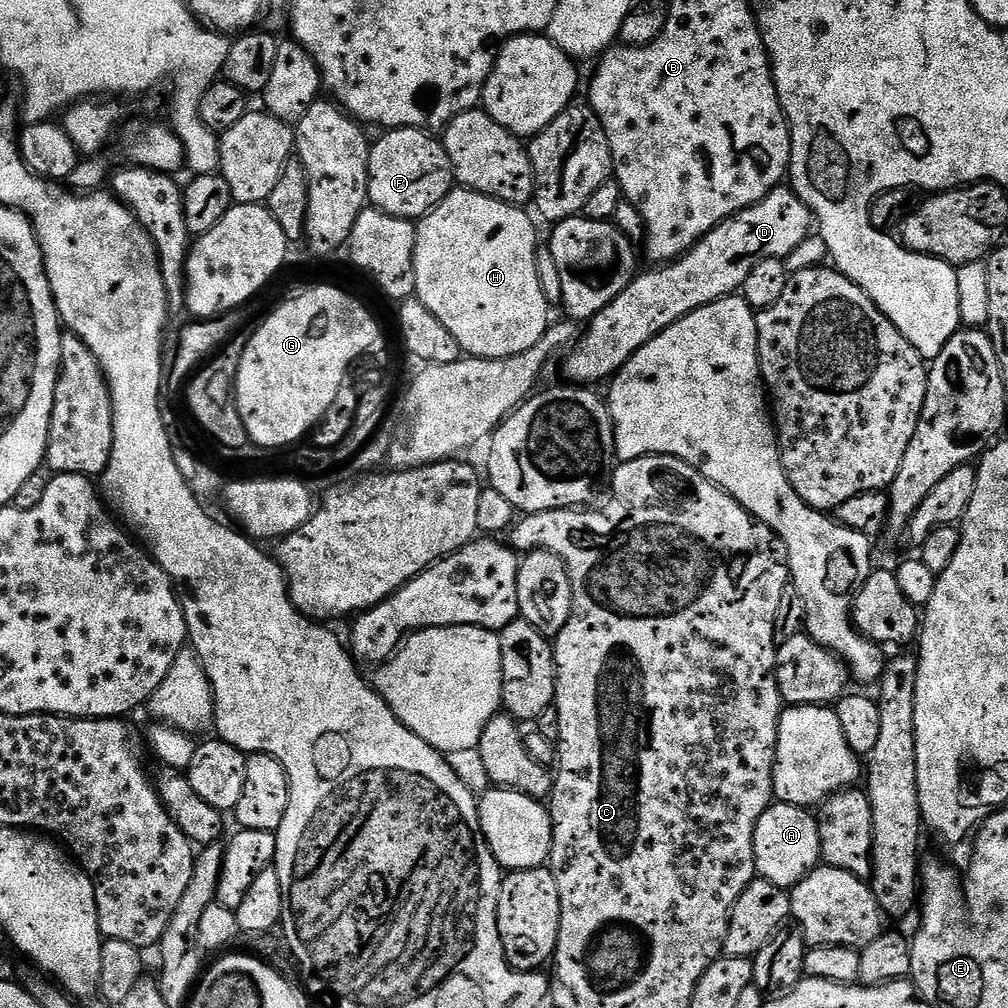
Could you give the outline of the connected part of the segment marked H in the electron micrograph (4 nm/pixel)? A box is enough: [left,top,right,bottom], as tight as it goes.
[414,187,550,360]

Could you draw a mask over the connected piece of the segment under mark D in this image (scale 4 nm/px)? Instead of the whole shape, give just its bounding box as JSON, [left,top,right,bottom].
[564,186,814,386]

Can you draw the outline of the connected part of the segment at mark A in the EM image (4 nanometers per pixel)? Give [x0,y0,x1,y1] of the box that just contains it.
[754,802,821,890]

